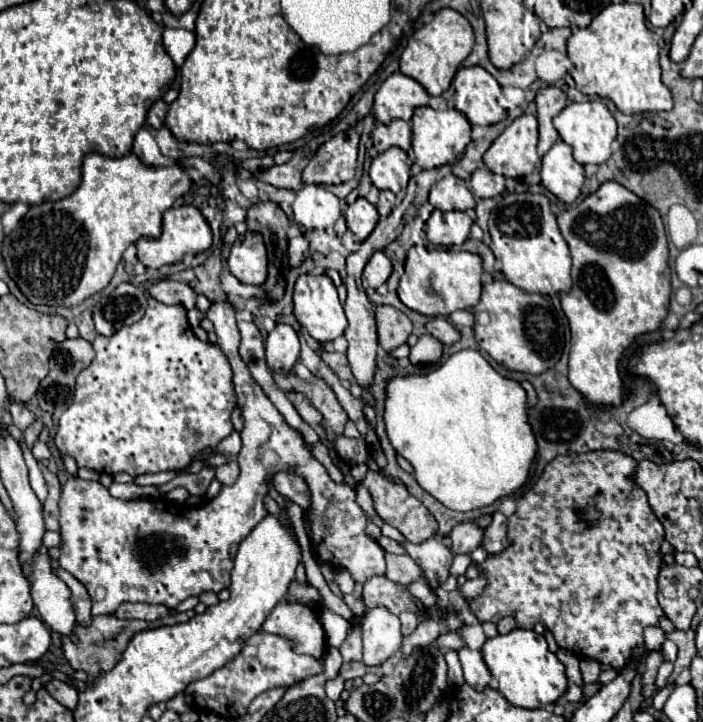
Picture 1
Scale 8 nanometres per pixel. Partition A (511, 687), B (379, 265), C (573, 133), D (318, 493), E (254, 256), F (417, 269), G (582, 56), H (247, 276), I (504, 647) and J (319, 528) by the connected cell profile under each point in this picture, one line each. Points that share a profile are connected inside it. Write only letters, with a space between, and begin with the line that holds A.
A I
B
C
D J
E H
F
G

